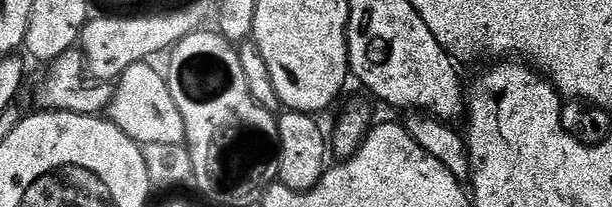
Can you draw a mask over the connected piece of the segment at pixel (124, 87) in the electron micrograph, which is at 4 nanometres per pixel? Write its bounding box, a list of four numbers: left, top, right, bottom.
[107,61,185,145]

